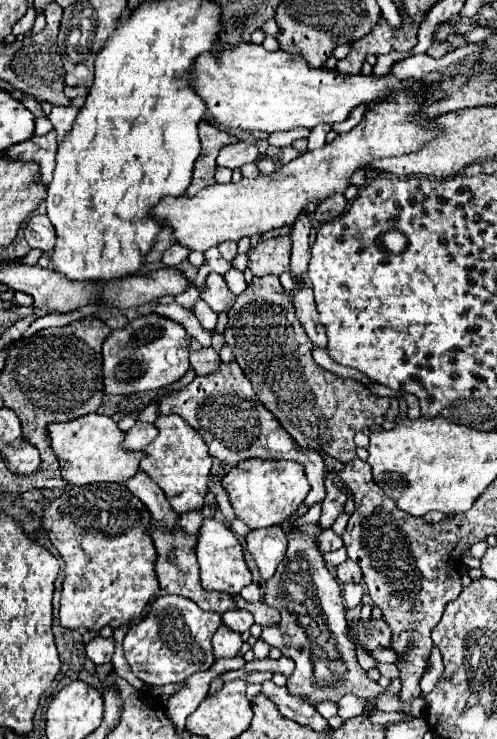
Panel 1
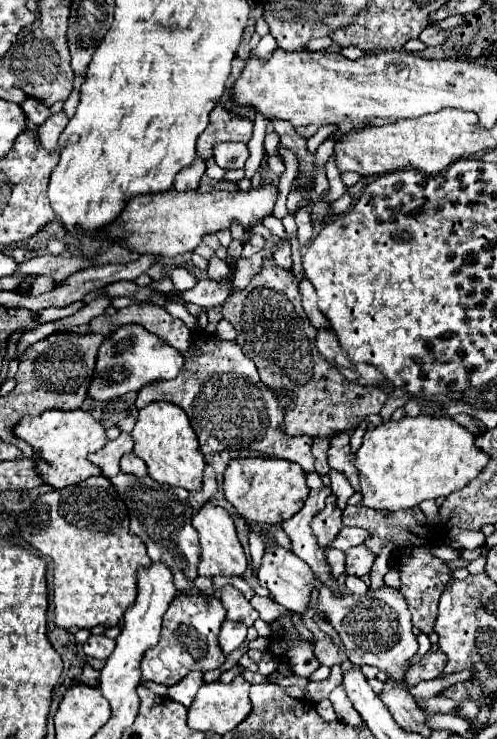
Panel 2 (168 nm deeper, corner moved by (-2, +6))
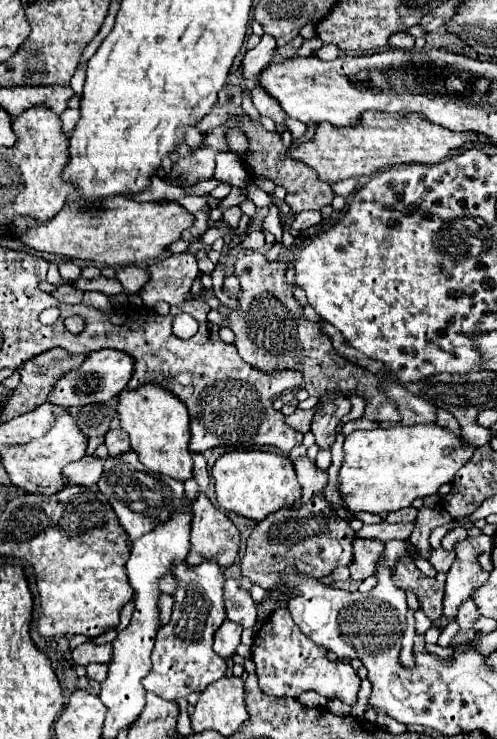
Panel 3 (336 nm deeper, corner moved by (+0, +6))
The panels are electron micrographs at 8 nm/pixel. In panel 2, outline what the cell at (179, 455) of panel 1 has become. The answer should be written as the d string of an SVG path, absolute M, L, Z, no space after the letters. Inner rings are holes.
M152 402L138 410L138 418L134 430L130 432L134 438L134 454L140 456L146 466L148 474L160 482L170 486L182 486L186 490L200 490L202 488L202 470L204 470L204 456L198 450L196 434L186 418L186 412L172 402Z

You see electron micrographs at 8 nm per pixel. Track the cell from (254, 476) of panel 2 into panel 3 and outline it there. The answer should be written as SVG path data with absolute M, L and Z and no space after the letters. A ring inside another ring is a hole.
M228 452L222 454L214 468L212 476L216 480L216 500L218 504L238 516L250 520L264 520L268 514L278 512L280 508L290 508L302 498L302 486L296 480L294 464L288 456L272 452Z

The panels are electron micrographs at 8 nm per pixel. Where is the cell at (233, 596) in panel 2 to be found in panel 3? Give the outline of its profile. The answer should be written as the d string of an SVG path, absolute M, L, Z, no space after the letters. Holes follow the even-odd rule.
M228 578L224 582L224 602L226 602L226 614L228 620L242 624L244 628L252 628L258 620L256 604L248 590L242 590L240 584L234 578Z

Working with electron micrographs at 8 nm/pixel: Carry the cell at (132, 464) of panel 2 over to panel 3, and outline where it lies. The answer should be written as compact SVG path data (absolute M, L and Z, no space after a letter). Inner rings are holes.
M108 430L104 444L108 448L110 458L116 458L116 456L130 450L130 438L128 438L128 434L124 430Z

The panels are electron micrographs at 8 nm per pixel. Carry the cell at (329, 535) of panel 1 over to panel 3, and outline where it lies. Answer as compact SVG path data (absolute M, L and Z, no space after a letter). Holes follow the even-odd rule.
M380 522L380 524L364 524L354 538L376 538L380 542L388 542L392 538L408 538L412 532L414 524L390 524L390 522Z

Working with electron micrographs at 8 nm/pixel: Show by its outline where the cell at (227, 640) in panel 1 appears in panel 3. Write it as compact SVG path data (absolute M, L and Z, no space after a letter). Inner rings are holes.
M224 620L224 624L216 630L214 634L214 650L216 654L220 654L224 660L228 656L232 656L240 644L240 634L242 634L242 626L230 620Z

